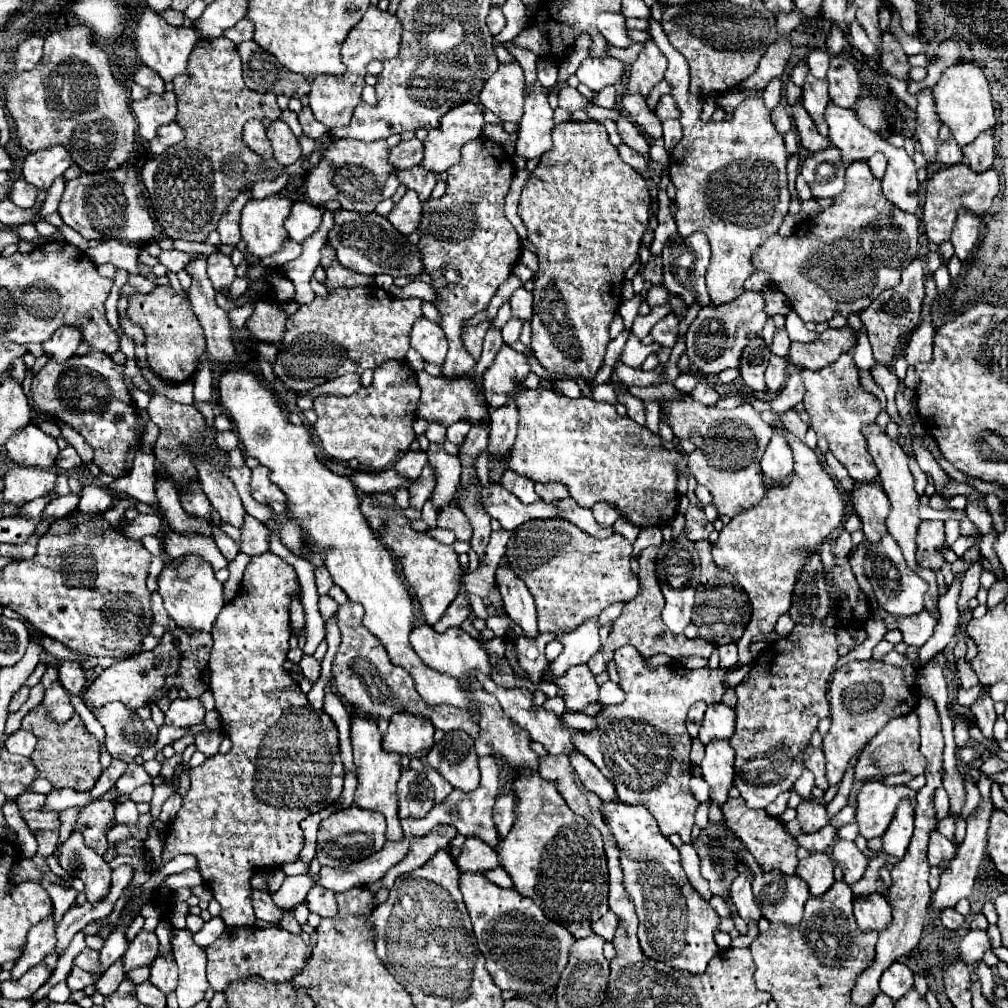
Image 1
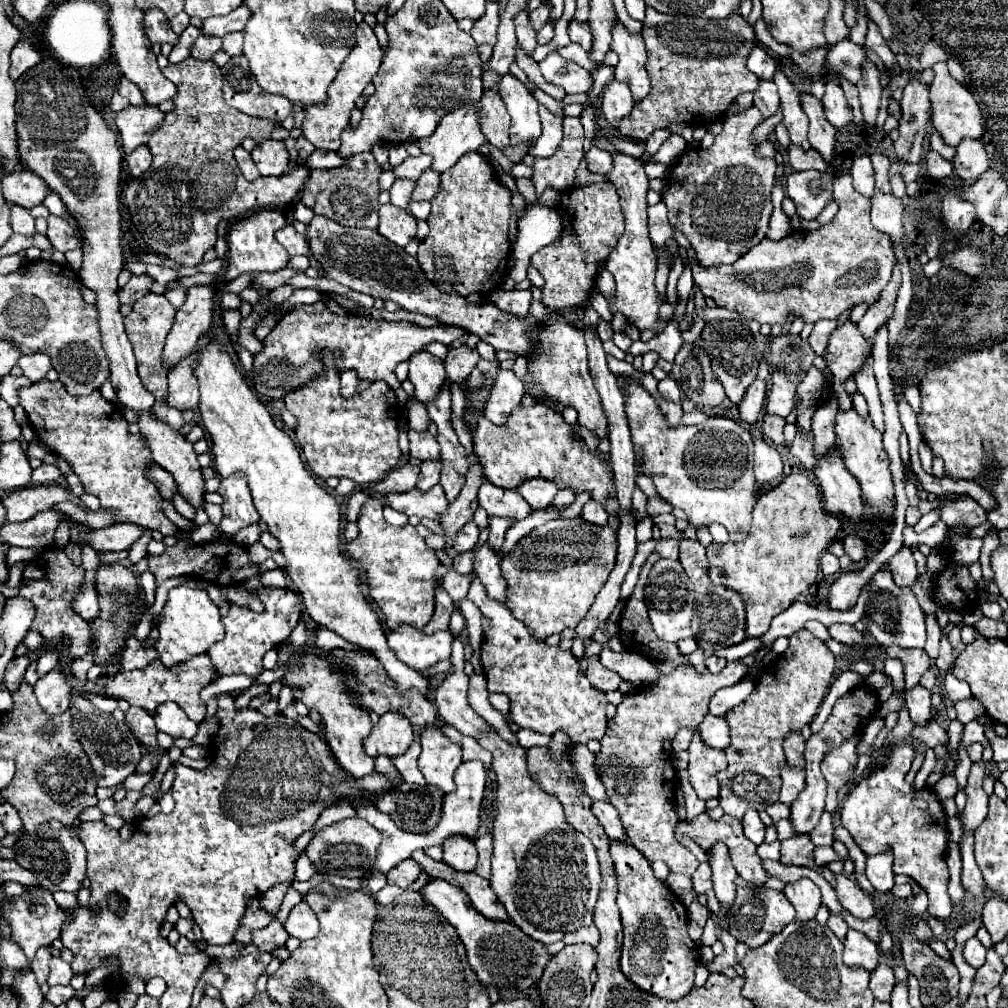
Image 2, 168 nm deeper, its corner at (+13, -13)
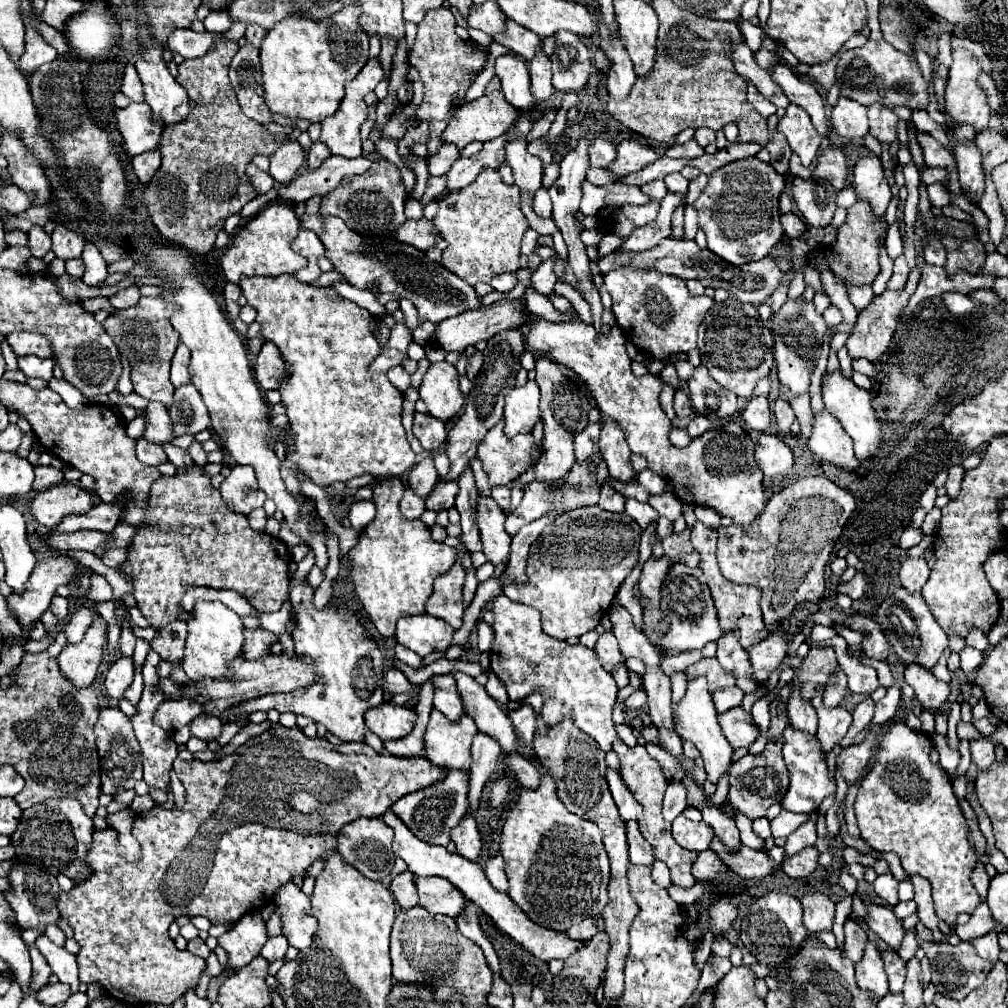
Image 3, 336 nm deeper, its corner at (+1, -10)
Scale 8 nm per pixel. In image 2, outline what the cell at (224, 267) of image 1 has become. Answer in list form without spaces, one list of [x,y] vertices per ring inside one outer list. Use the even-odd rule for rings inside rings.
[[[192,285],[184,307],[176,313],[176,321],[166,337],[164,365],[176,367],[196,345],[198,337],[210,329],[216,307],[216,291],[210,285]]]

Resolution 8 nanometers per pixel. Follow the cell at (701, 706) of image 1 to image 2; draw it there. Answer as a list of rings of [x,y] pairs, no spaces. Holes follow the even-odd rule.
[[[682,727],[682,729],[676,733],[676,737],[672,739],[672,749],[674,749],[674,751],[682,751],[682,749],[686,749],[688,743],[690,743],[690,739],[692,739],[692,735],[694,735],[694,729]]]

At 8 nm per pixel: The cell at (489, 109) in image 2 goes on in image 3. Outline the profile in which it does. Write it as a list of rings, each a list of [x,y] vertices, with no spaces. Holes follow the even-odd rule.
[[[514,140],[506,146],[506,162],[514,172],[514,182],[520,192],[534,198],[536,190],[542,186],[542,162],[526,150],[526,140]]]

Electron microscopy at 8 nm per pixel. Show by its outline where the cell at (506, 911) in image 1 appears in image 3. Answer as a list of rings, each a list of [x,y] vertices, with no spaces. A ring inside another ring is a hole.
[[[416,876],[414,884],[420,896],[420,906],[426,908],[430,914],[444,914],[454,918],[466,904],[466,896],[444,878]]]

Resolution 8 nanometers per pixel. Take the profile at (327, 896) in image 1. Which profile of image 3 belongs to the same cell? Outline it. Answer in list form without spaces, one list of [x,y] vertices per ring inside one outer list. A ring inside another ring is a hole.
[[[288,882],[278,888],[274,904],[280,912],[282,934],[288,938],[288,944],[298,950],[308,948],[318,930],[316,918],[310,914],[310,898],[294,882]]]

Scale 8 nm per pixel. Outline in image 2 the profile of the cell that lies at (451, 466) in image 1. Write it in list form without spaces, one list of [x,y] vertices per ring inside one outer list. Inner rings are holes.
[[[408,431],[410,437],[410,455],[420,459],[420,461],[438,461],[440,455],[440,447],[436,443],[436,439],[430,433],[416,433],[416,431]]]

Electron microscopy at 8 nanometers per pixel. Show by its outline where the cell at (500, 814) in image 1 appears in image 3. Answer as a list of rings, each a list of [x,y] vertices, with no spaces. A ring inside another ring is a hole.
[[[494,856],[488,860],[486,864],[486,878],[490,880],[490,884],[500,890],[500,892],[508,892],[508,880],[506,880],[506,874],[504,874],[504,862],[502,862],[502,856]]]

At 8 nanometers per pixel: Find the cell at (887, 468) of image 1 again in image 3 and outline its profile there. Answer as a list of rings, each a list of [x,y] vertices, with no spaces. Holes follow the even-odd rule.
[[[836,370],[836,372],[826,372],[822,376],[822,398],[824,398],[826,410],[840,420],[840,424],[844,426],[844,430],[852,438],[856,458],[860,462],[866,462],[868,458],[872,458],[882,444],[882,428],[880,428],[880,422],[874,414],[870,392],[864,388],[858,388],[848,376],[842,374],[842,370]]]

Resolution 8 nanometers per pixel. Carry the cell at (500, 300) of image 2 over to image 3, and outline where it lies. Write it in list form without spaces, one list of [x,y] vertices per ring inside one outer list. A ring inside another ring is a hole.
[[[548,258],[548,260],[544,260],[534,270],[534,274],[532,274],[532,286],[534,286],[536,292],[548,296],[548,294],[552,294],[556,282],[558,282],[558,276],[554,272],[554,264],[552,264],[552,258]]]

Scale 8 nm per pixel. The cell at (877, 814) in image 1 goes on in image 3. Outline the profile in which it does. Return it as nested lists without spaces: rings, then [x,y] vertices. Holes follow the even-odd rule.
[[[892,722],[878,742],[878,750],[872,758],[874,760],[872,770],[860,782],[854,810],[862,838],[878,852],[898,854],[906,874],[918,874],[930,880],[938,918],[954,926],[956,916],[960,912],[972,914],[980,904],[980,894],[970,882],[970,874],[976,864],[976,848],[968,840],[968,824],[952,792],[950,776],[942,770],[940,764],[930,762],[930,752],[932,752],[932,740],[926,732],[910,730],[904,722]]]

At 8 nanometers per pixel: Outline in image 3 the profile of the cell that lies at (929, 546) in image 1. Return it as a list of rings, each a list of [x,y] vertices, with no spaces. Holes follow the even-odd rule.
[[[910,556],[910,558],[906,558],[902,562],[902,568],[900,568],[898,576],[900,576],[902,586],[910,594],[914,594],[914,592],[920,592],[922,586],[926,584],[926,580],[930,576],[930,568],[928,568],[928,564],[926,564],[924,558],[912,558]]]

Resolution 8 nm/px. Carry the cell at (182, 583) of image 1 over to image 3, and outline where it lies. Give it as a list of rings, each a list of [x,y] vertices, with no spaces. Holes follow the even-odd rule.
[[[196,602],[194,620],[188,622],[188,640],[184,648],[184,672],[192,682],[202,678],[230,678],[232,670],[228,664],[242,656],[244,624],[242,618],[222,602]]]

